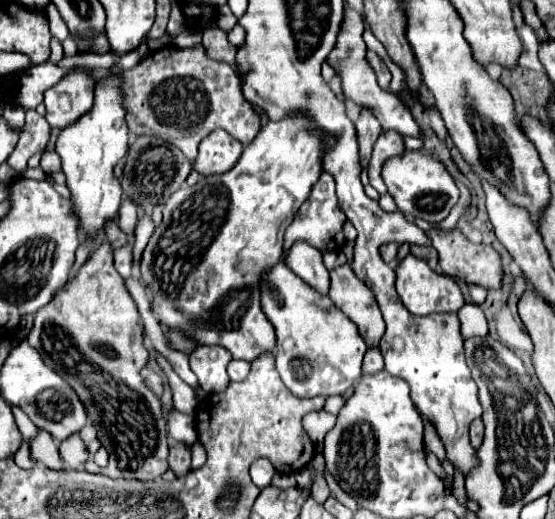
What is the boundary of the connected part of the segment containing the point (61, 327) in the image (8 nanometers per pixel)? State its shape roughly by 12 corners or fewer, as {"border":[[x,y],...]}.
{"border":[[103,243],[27,341],[113,479],[167,471],[141,317]]}

